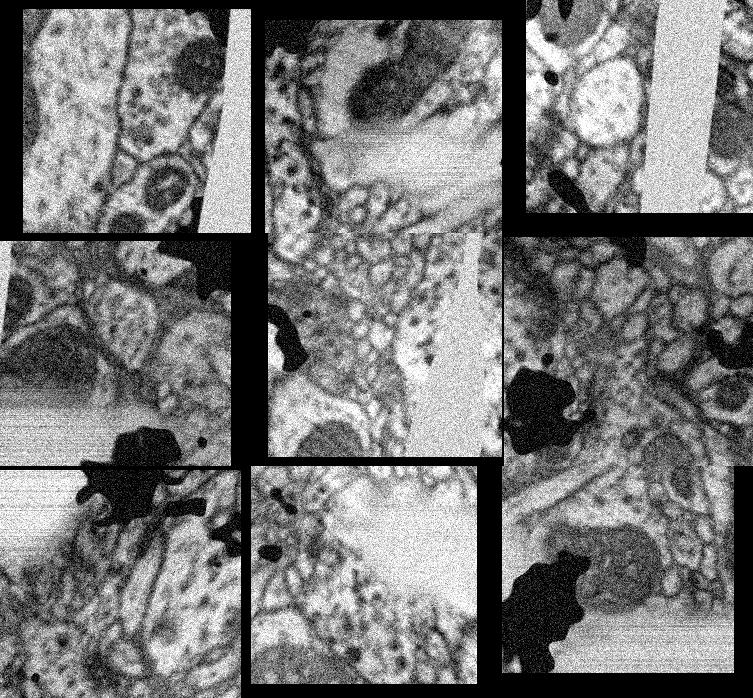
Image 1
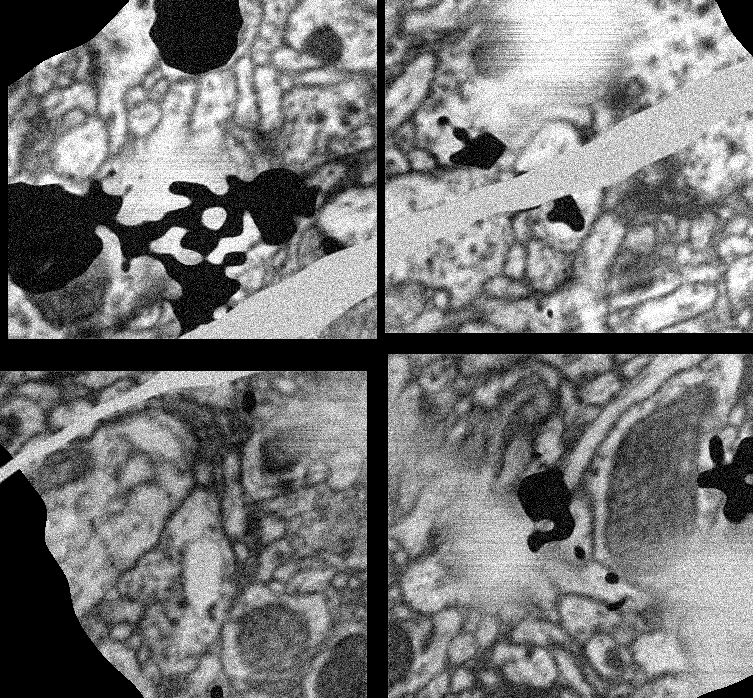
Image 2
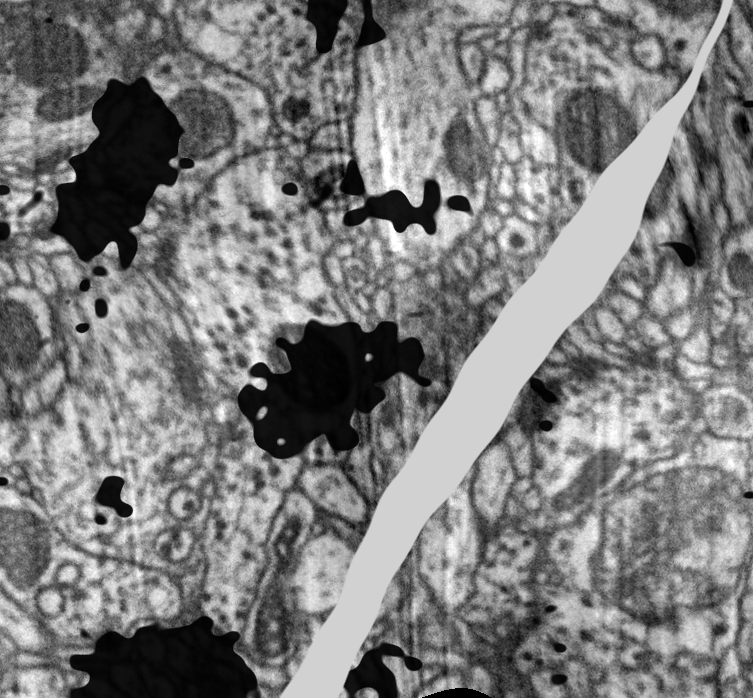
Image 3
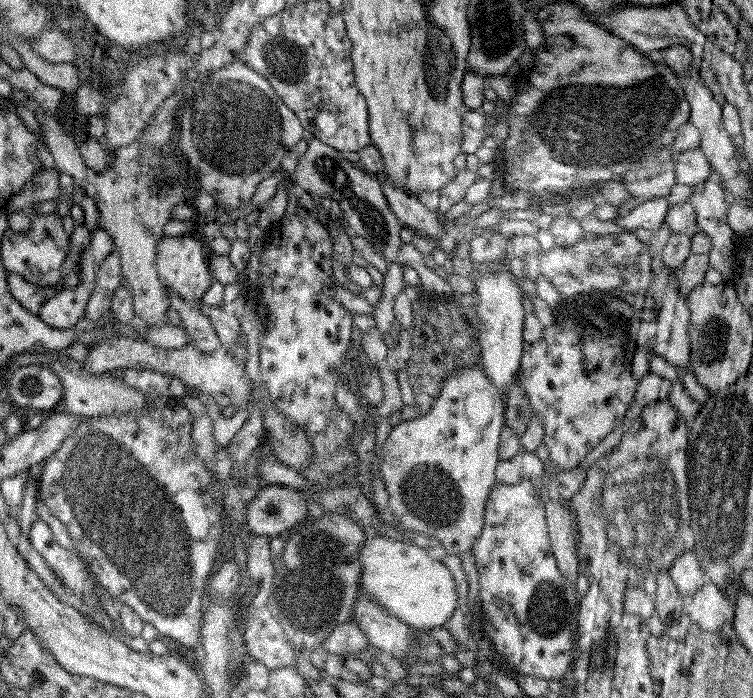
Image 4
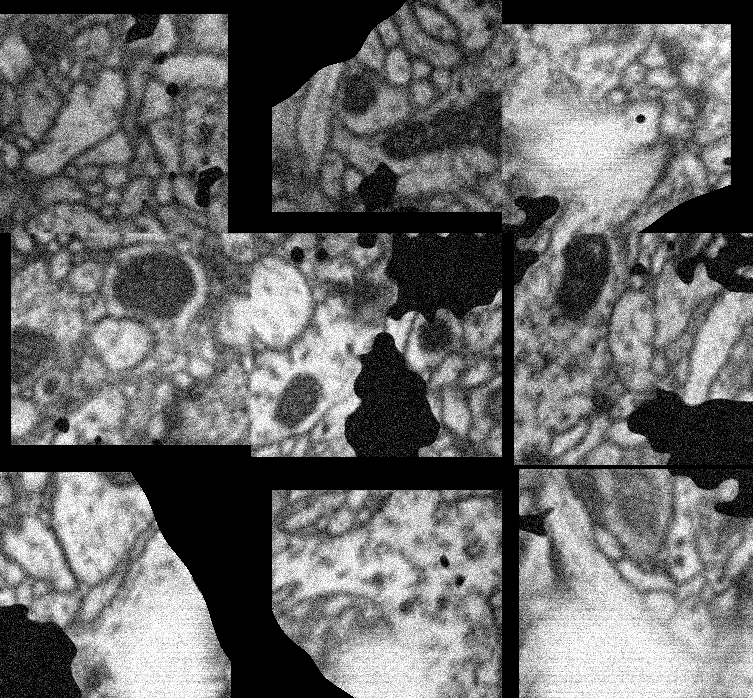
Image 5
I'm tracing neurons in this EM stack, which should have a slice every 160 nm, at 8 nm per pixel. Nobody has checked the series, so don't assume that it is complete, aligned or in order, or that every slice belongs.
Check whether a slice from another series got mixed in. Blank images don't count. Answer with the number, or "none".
none

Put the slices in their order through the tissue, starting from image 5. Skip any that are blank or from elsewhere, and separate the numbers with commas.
5, 2, 4, 1, 3

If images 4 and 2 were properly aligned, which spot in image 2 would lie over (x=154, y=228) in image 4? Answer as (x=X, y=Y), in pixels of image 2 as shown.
(x=420, y=628)

